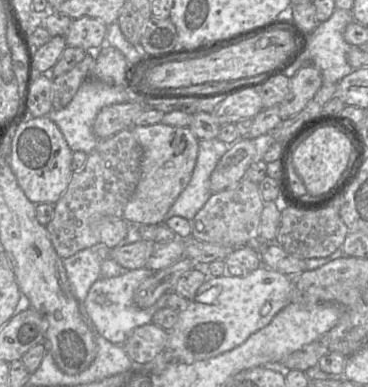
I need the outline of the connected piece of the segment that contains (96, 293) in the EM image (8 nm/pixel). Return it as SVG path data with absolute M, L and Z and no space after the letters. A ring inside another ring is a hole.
M145 267L132 269L114 277L99 277L91 285L84 305L98 332L111 343L122 345L134 328L152 323L155 312L167 307L170 292L163 294L154 305L146 309L141 309L134 303L133 297L136 288L154 272L154 270Z

